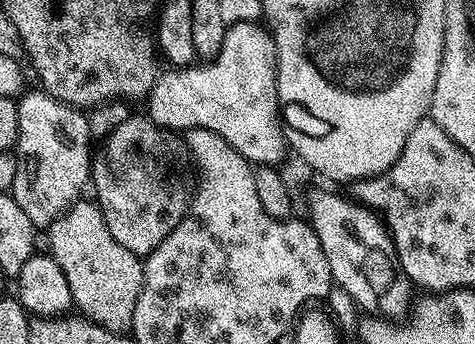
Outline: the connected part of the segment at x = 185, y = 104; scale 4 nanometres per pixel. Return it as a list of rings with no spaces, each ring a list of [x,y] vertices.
[[[243,20],[240,24],[230,25],[225,34],[225,38],[221,42],[221,50],[216,54],[215,59],[210,62],[203,62],[196,66],[188,67],[172,67],[169,72],[167,70],[160,71],[159,76],[155,79],[155,85],[151,87],[151,93],[145,98],[146,115],[157,126],[162,128],[170,128],[172,130],[186,130],[188,128],[204,128],[205,130],[213,130],[217,134],[221,134],[221,138],[225,138],[225,142],[229,142],[229,146],[233,146],[238,150],[247,161],[252,165],[278,165],[278,160],[283,156],[283,148],[285,149],[285,141],[283,139],[284,123],[281,119],[281,109],[279,107],[279,87],[275,81],[275,39],[272,38],[270,31],[262,23]]]

